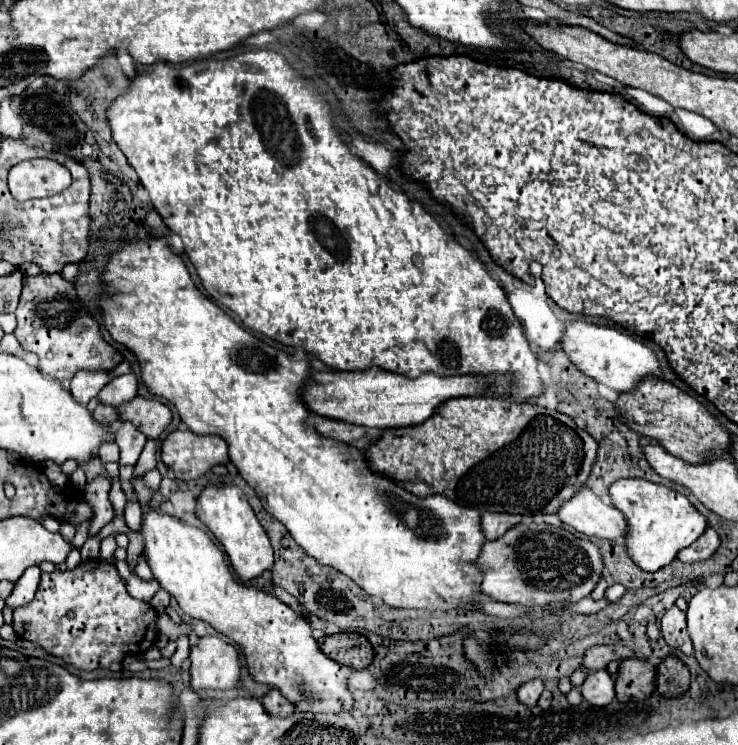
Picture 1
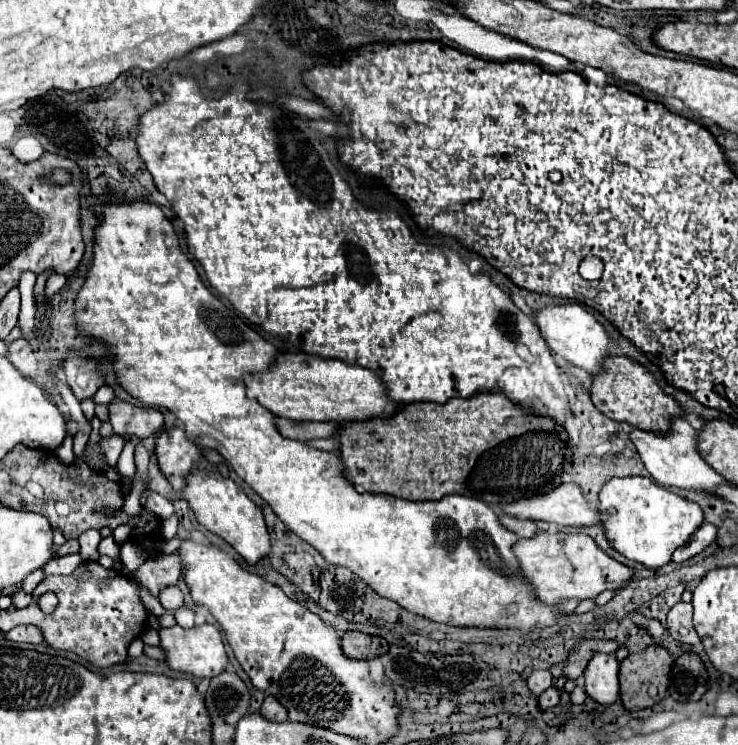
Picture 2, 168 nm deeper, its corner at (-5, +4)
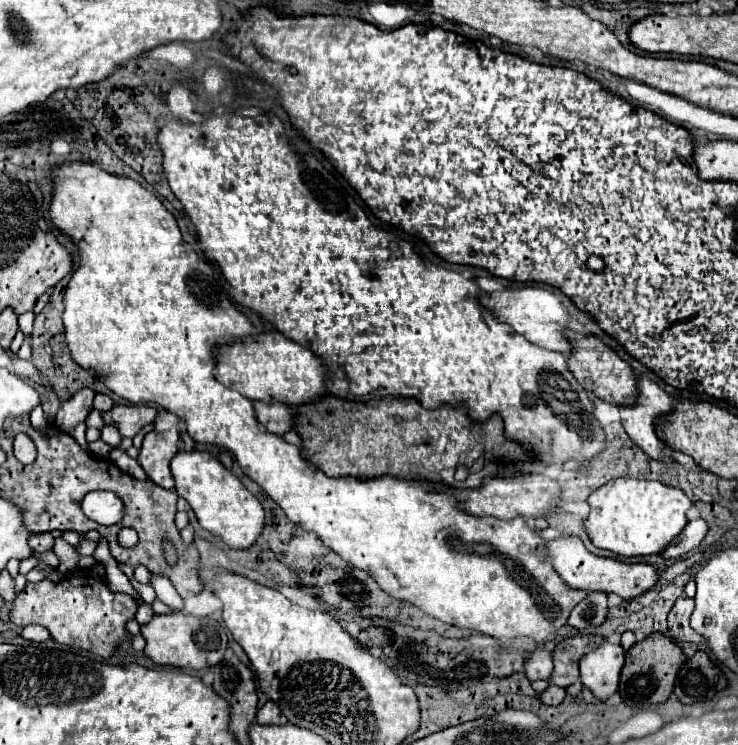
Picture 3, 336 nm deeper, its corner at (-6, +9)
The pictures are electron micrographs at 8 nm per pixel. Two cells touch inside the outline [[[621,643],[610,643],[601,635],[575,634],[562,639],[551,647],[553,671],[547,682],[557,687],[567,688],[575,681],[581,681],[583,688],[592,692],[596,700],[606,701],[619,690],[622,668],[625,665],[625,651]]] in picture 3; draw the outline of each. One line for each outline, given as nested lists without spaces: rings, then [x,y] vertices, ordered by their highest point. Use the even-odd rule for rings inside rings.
[[[575,634],[562,639],[551,647],[553,671],[547,682],[557,687],[567,688],[579,681],[579,661],[582,655],[598,648],[603,642],[601,635]]]
[[[603,640],[598,648],[582,655],[579,661],[579,680],[596,700],[606,701],[619,690],[625,651],[621,643]]]

